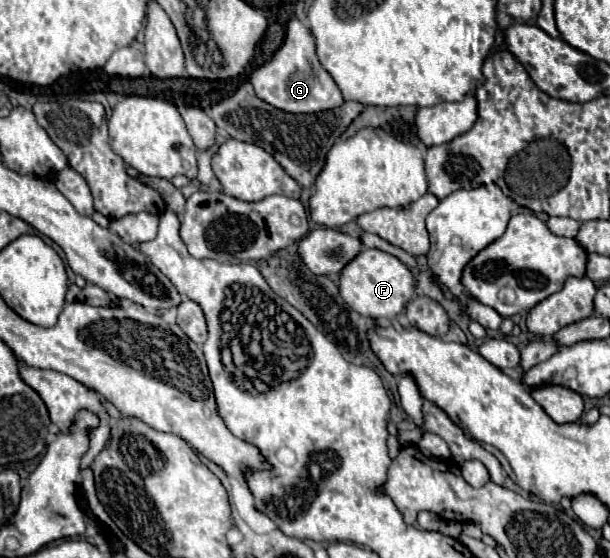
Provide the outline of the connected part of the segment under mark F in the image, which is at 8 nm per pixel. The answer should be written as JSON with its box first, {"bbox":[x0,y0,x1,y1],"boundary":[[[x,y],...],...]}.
{"bbox":[340,248,414,320],"boundary":[[[362,248],[360,254],[350,260],[340,272],[340,296],[352,310],[370,318],[394,320],[398,312],[404,310],[406,302],[414,294],[414,280],[410,270],[392,254],[374,248]]]}

